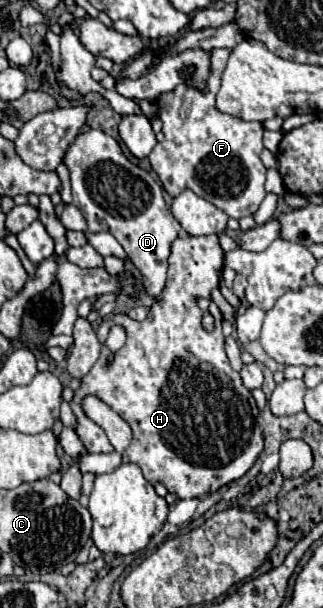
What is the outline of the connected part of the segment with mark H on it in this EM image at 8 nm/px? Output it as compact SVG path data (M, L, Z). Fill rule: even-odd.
M179 236L171 244L169 256L169 270L167 270L167 284L163 292L155 298L149 314L143 322L129 318L127 314L113 314L103 318L101 326L97 328L97 338L105 344L107 332L111 326L121 324L127 330L127 342L117 352L111 352L107 346L101 348L101 356L91 368L91 372L83 378L81 388L75 392L71 400L71 408L77 416L77 436L81 438L83 446L91 454L99 452L113 452L113 446L101 426L97 426L85 412L83 412L83 398L97 396L103 400L111 410L115 410L133 430L133 440L129 448L123 452L123 462L133 462L143 470L143 476L155 484L163 482L165 488L179 496L179 498L199 498L203 494L215 492L221 486L241 478L257 460L263 450L263 434L257 424L257 404L251 392L243 386L239 372L229 366L229 360L223 350L225 336L221 332L221 312L215 302L209 304L209 312L215 318L213 330L205 330L201 326L203 310L195 304L197 296L211 300L211 290L219 286L221 270L223 270L223 248L219 246L219 236Z

